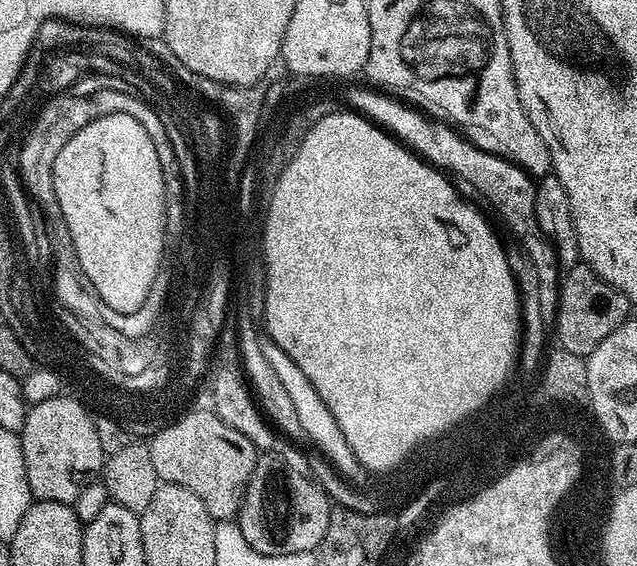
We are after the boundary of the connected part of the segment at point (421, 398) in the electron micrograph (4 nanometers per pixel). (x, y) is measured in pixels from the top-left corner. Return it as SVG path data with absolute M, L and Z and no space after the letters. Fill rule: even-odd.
M327 117L327 123L319 120L312 129L314 129L315 135L310 135L311 139L304 135L298 141L297 145L302 147L303 151L295 148L299 159L295 159L295 163L291 163L291 171L287 171L287 175L283 175L283 183L279 183L279 195L275 195L275 207L271 207L271 227L267 227L267 252L262 256L265 260L265 283L267 279L267 303L265 299L267 331L271 334L268 335L270 342L276 343L282 351L289 353L289 357L295 362L297 369L301 369L301 373L305 373L305 377L309 377L309 385L313 385L313 389L317 389L321 401L325 401L325 405L329 405L329 413L333 413L337 425L341 425L341 433L345 433L345 441L349 441L349 449L353 449L357 461L368 472L372 472L376 468L388 468L389 461L393 461L397 457L397 453L405 450L405 445L411 444L415 439L423 439L423 435L429 434L429 429L433 426L431 411L443 411L439 413L447 423L451 423L451 419L459 419L459 415L463 415L463 411L471 411L471 407L475 407L475 403L479 403L479 399L483 399L483 395L487 395L487 391L494 386L494 382L498 381L499 371L507 371L507 339L515 339L516 322L521 318L521 310L519 311L521 292L519 293L515 288L515 275L511 272L511 263L506 259L507 255L503 252L503 247L499 244L494 229L487 224L486 217L473 204L462 203L461 200L455 199L455 187L453 184L447 183L446 174L431 175L432 164L417 157L414 151L408 149L390 134L385 133L384 128L366 117L352 117L345 125L331 123L331 119Z

